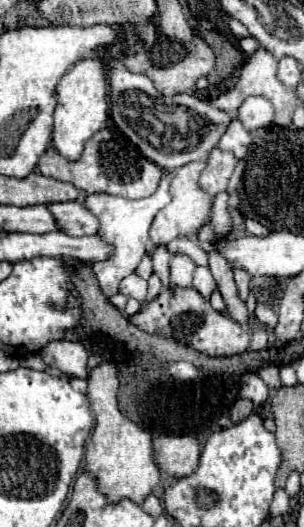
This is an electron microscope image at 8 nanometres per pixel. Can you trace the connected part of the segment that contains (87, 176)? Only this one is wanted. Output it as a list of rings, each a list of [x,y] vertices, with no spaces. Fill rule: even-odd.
[[[101,129],[97,131],[91,141],[85,145],[85,151],[79,161],[67,161],[63,159],[53,147],[45,151],[45,155],[39,161],[41,173],[45,177],[73,183],[77,189],[85,191],[87,195],[91,193],[109,193],[109,195],[119,195],[125,199],[143,199],[155,193],[159,179],[163,171],[151,163],[147,157],[139,153],[139,149],[117,129]]]

